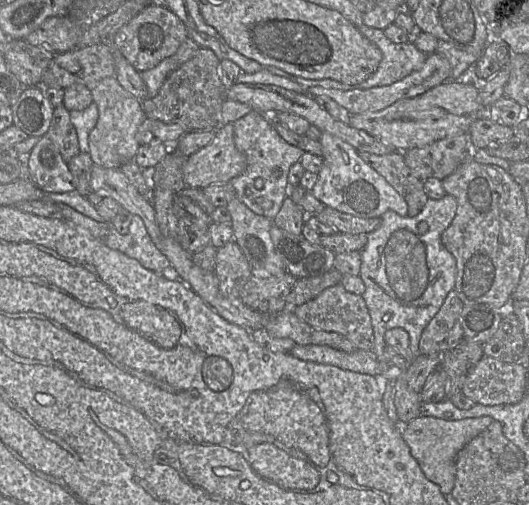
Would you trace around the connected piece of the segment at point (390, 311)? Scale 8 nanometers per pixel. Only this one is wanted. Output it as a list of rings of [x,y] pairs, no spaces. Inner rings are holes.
[[[449,194],[441,199],[428,198],[424,208],[414,217],[402,217],[393,210],[386,211],[381,216],[380,226],[368,234],[368,243],[361,252],[361,268],[359,277],[365,283],[365,292],[362,294],[373,326],[374,344],[372,350],[356,349],[345,352],[326,345],[298,345],[291,350],[291,354],[301,360],[329,364],[341,369],[369,374],[371,376],[390,376],[394,371],[392,365],[386,360],[386,331],[393,328],[403,328],[409,335],[410,350],[419,355],[419,340],[424,328],[438,313],[448,293],[454,289],[456,280],[455,257],[441,242],[442,233],[449,227],[457,209],[457,200]],[[425,221],[428,225],[426,233],[420,233],[418,224]]]

